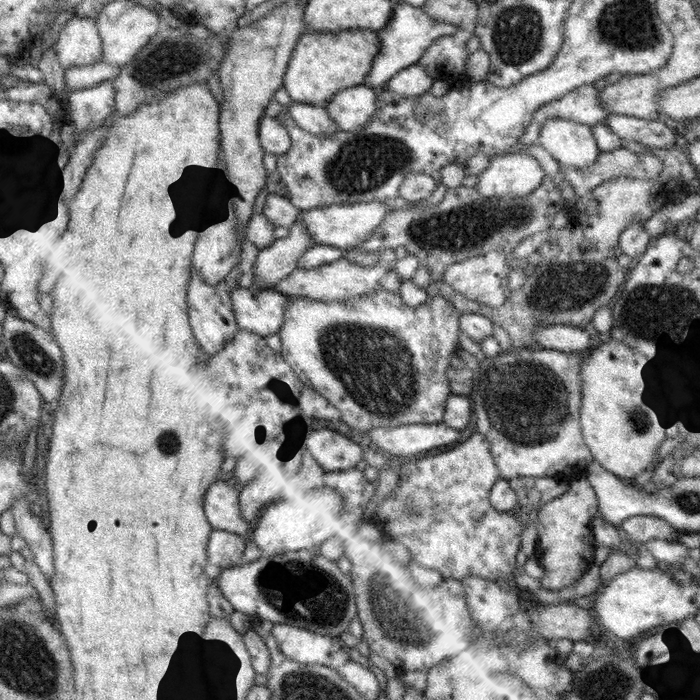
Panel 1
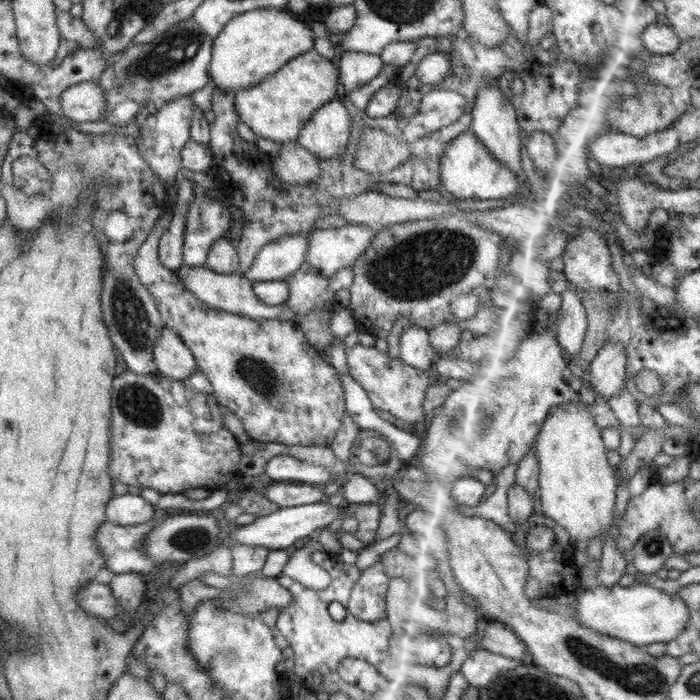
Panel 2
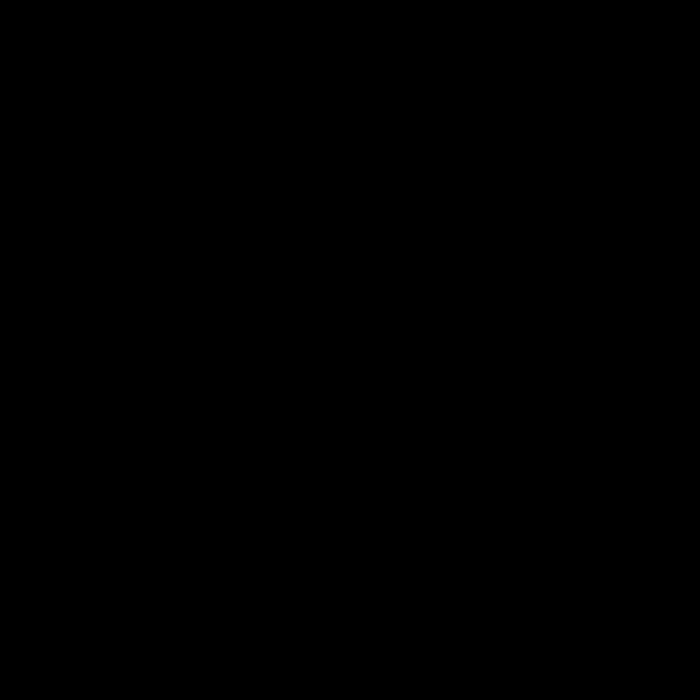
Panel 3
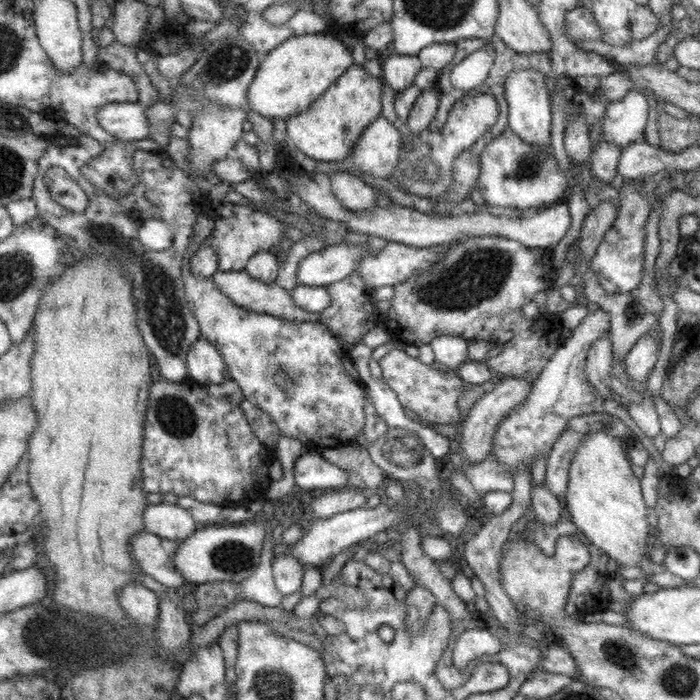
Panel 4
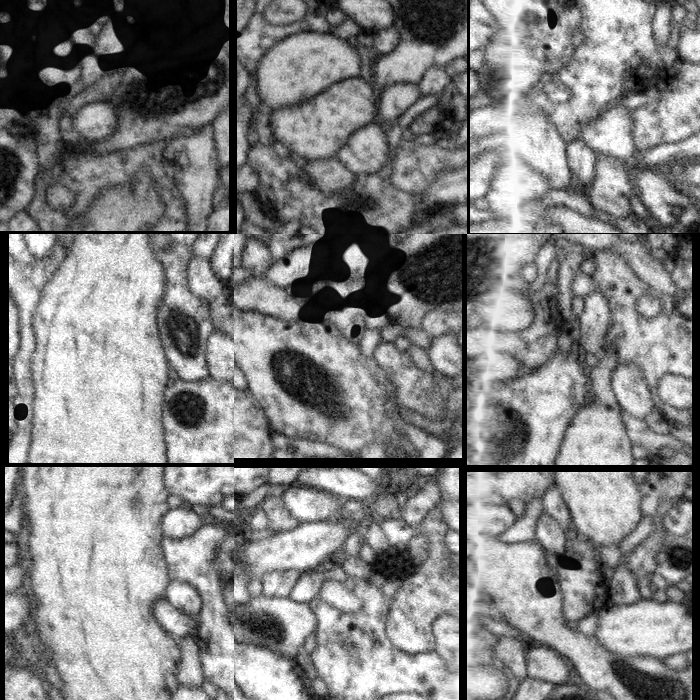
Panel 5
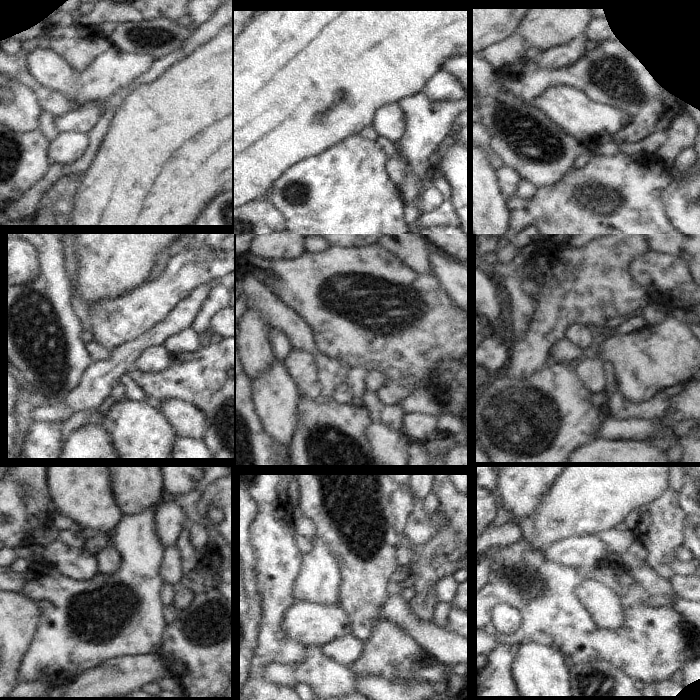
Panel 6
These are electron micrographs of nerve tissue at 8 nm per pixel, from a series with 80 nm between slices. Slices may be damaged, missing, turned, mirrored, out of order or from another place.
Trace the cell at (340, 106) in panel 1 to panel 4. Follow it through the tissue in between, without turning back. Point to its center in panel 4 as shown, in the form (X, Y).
(378, 152)

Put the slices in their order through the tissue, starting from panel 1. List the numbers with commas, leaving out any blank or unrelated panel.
1, 6, 5, 2, 4

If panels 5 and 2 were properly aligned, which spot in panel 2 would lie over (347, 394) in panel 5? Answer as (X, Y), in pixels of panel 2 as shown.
(318, 398)

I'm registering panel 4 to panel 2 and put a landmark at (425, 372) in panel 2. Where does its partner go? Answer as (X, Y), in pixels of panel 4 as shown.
(456, 377)

